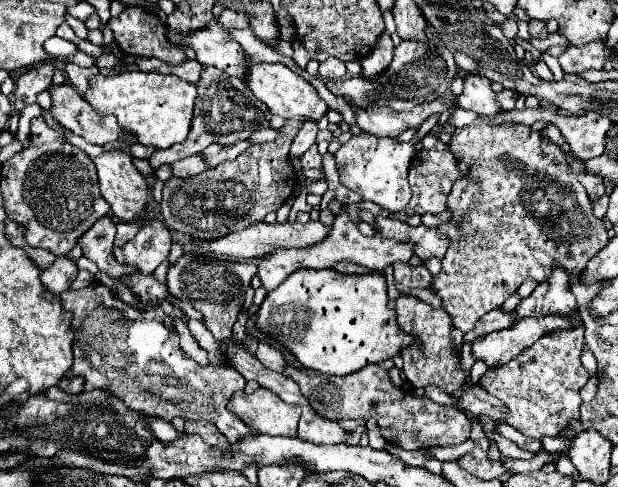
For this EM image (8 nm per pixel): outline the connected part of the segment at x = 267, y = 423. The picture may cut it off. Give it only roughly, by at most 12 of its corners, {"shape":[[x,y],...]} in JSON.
{"shape":[[264,387],[228,409],[258,433],[294,437],[298,405]]}

